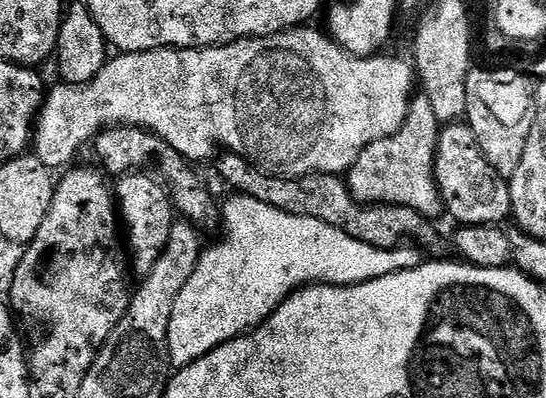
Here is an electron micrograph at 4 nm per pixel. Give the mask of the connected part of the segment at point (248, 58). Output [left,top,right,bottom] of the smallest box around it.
[35,25,415,177]

